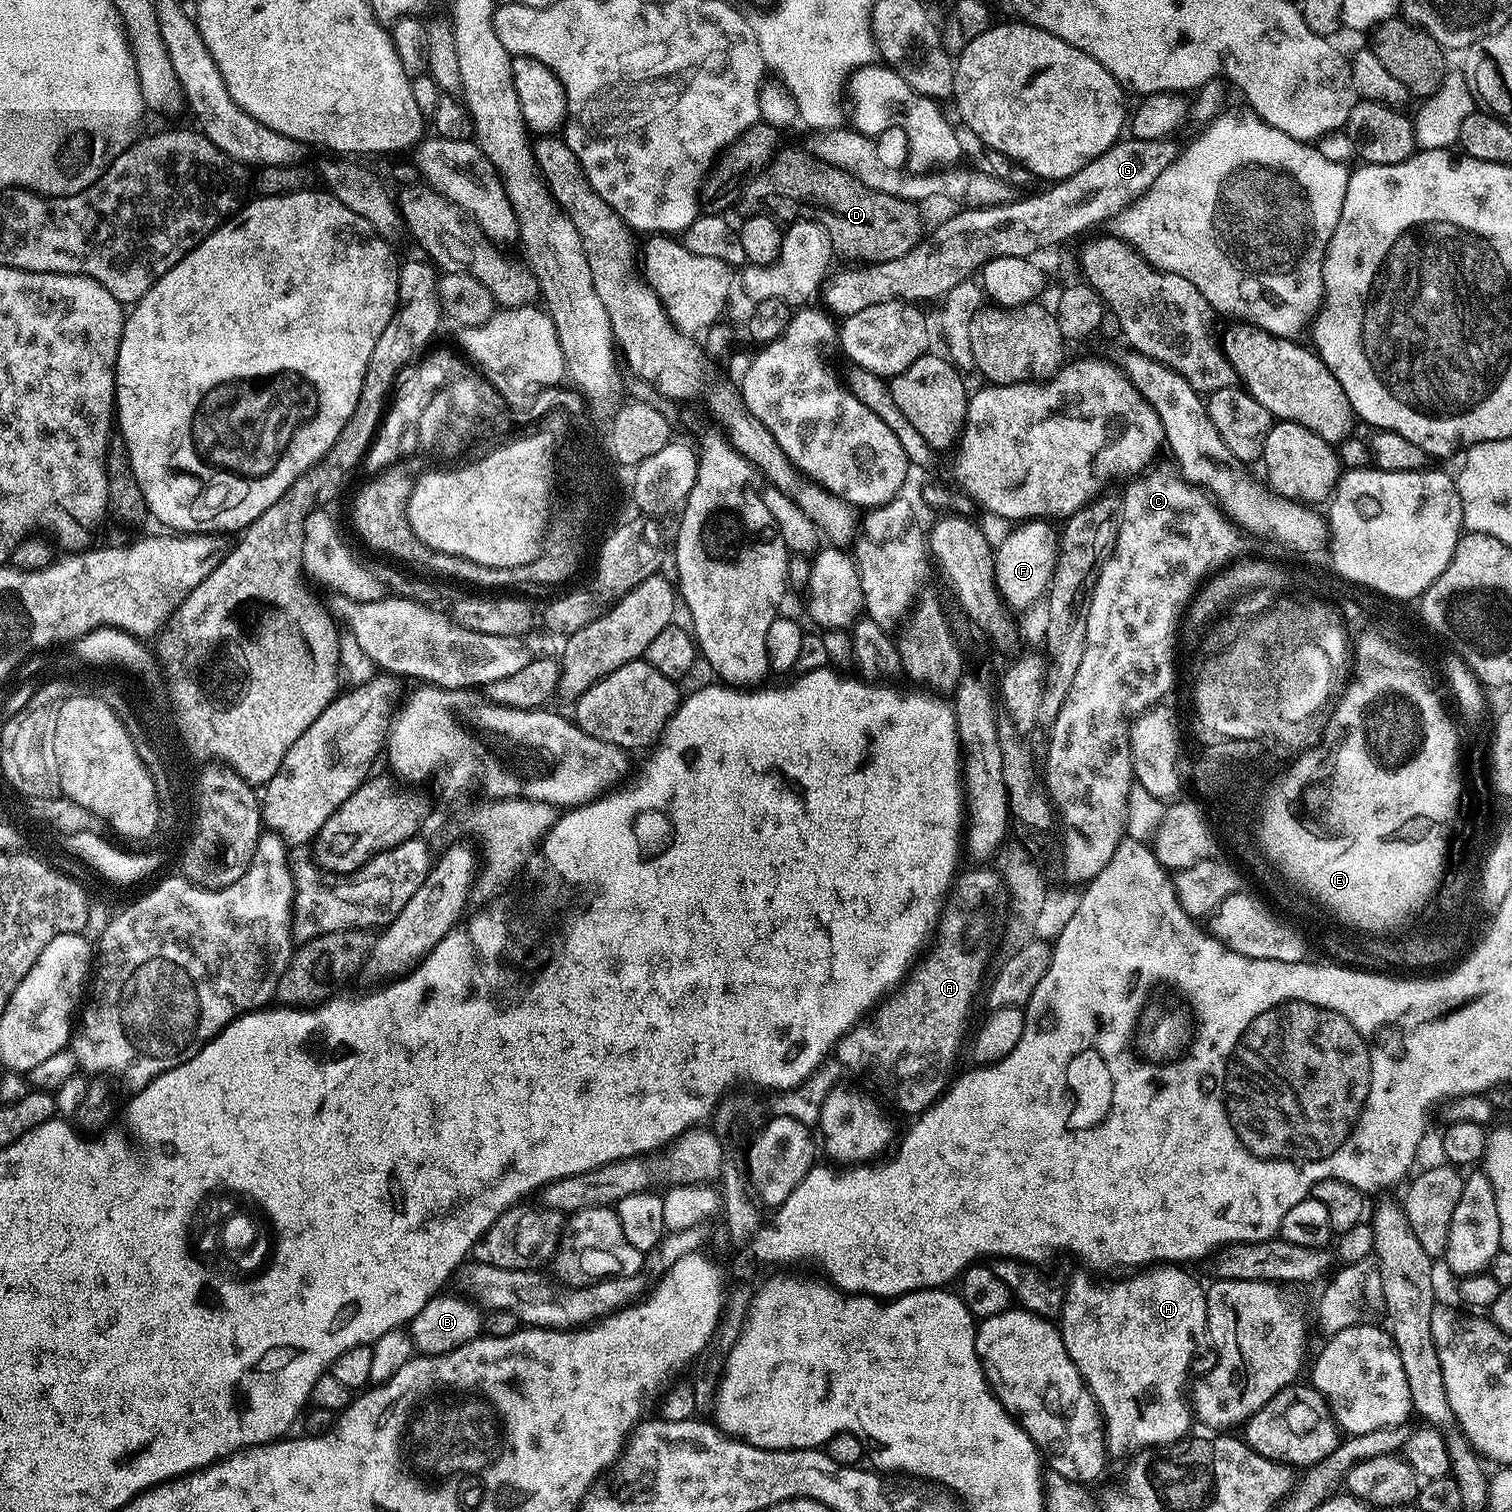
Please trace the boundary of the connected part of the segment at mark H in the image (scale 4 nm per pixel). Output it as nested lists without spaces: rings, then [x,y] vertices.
[[[1152,1266],[1129,1276],[1129,1280],[1116,1280],[1113,1284],[1095,1284],[1084,1276],[1074,1277],[1072,1285],[1064,1288],[1064,1305],[1058,1317],[1066,1354],[1070,1354],[1100,1409],[1109,1457],[1128,1458],[1137,1452],[1159,1450],[1189,1435],[1194,1413],[1186,1395],[1188,1371],[1196,1352],[1196,1336],[1203,1337],[1208,1327],[1205,1289],[1188,1270],[1180,1266]]]

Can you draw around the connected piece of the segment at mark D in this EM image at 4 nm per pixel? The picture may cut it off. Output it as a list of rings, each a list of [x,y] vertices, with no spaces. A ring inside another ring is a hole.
[[[811,151],[777,152],[770,167],[749,181],[742,197],[752,214],[767,214],[780,222],[816,220],[827,228],[837,253],[858,256],[862,262],[902,258],[926,235],[924,220],[915,203],[867,188],[855,176],[827,164]]]

